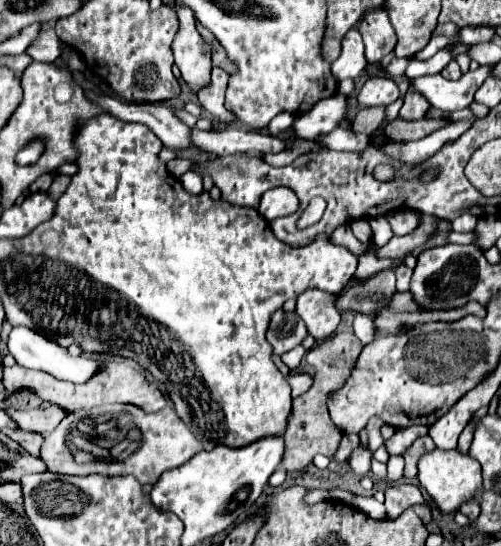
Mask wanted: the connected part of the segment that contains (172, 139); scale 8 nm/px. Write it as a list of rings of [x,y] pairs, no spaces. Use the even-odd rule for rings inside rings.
[[[85,91],[89,99],[97,99],[111,115],[119,117],[121,121],[135,121],[147,125],[165,147],[173,151],[181,151],[189,147],[189,127],[171,113],[165,105],[151,105],[151,103],[127,103],[115,97],[101,97],[91,91]]]

